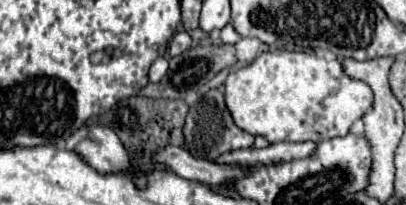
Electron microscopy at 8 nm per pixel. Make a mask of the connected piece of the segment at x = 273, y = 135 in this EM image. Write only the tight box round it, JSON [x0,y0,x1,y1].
[226,50,372,142]

